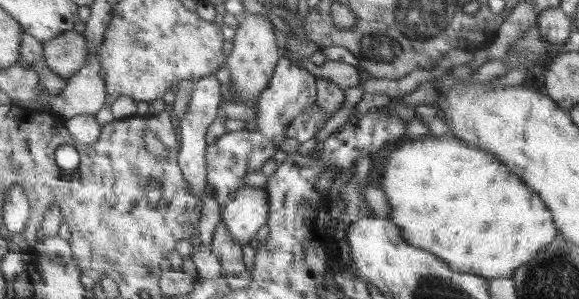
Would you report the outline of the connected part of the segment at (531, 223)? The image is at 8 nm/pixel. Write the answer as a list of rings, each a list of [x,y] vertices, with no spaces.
[[[432,134],[409,138],[407,141],[401,141],[397,147],[387,149],[387,152],[382,155],[379,167],[379,174],[381,176],[376,179],[376,185],[383,189],[387,200],[389,200],[389,204],[391,204],[389,218],[399,226],[401,233],[405,234],[407,242],[410,242],[411,245],[419,246],[421,249],[426,249],[437,255],[437,257],[443,258],[443,261],[446,261],[452,270],[480,274],[486,278],[512,278],[514,272],[519,267],[522,267],[527,261],[533,260],[542,251],[542,248],[545,248],[547,244],[550,244],[558,236],[558,228],[555,225],[554,216],[549,206],[539,197],[539,194],[526,185],[526,181],[523,181],[523,178],[512,172],[510,167],[504,165],[495,154],[475,148],[475,146],[471,146],[463,140],[459,140],[459,138],[450,137],[449,135],[437,137]]]

